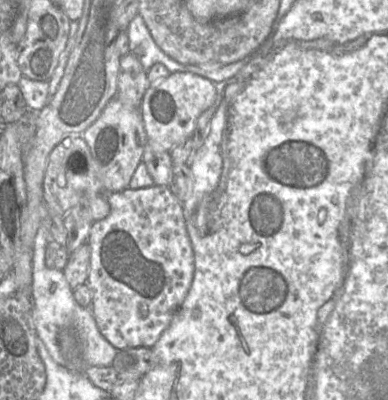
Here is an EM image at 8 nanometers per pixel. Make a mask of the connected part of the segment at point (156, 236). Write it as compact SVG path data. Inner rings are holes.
M150 186L107 193L110 214L94 221L87 243L91 249L87 285L92 291L91 312L104 338L117 350L152 348L169 326L191 287L195 258L183 204L168 186Z

